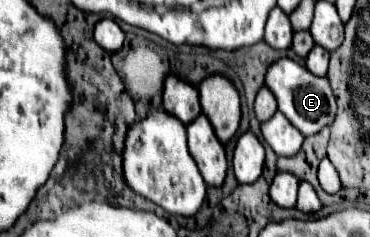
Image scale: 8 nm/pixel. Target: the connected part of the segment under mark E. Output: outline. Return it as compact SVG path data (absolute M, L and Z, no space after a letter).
M282 58L274 62L264 78L264 86L274 94L278 102L278 110L292 122L294 128L298 128L304 136L312 136L320 132L322 128L330 126L336 116L336 100L330 88L328 78L318 78L312 72L308 72L304 66L290 58Z

